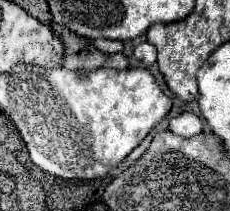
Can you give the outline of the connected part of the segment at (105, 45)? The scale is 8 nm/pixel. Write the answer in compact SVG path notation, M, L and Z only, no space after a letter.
M94 39L92 41L96 49L102 53L120 53L122 51L122 41L112 41L112 39Z

